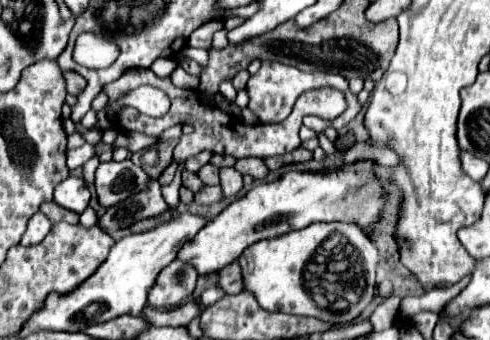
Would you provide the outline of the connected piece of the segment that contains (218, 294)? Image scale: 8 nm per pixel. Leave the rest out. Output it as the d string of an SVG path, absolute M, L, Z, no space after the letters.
M212 287L207 289L202 293L200 297L197 298L197 303L201 304L201 308L206 308L209 305L214 304L217 300L225 295L222 289L218 287Z

